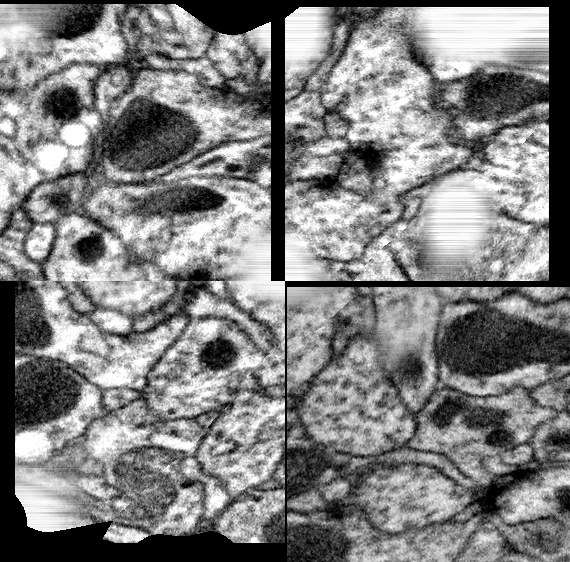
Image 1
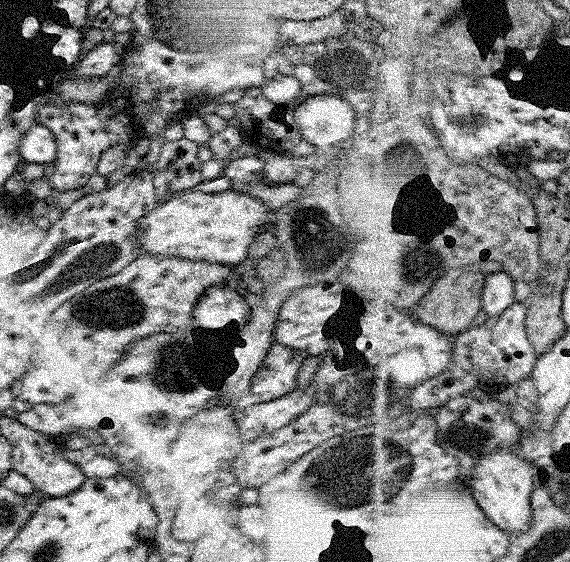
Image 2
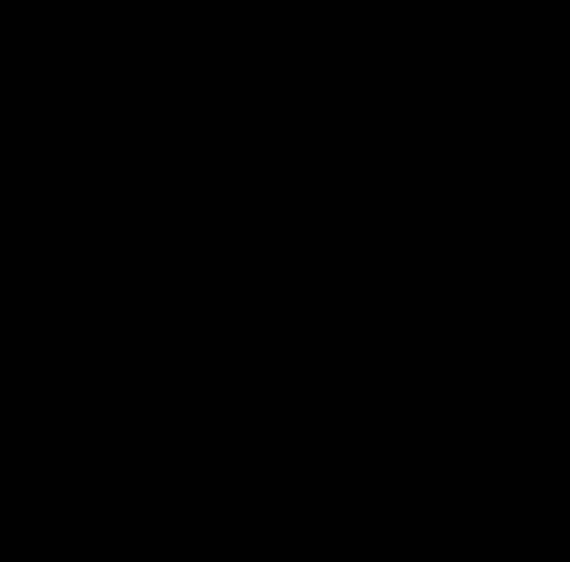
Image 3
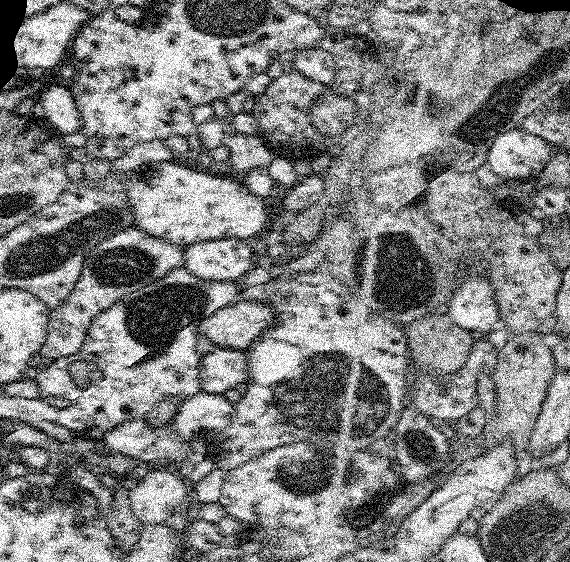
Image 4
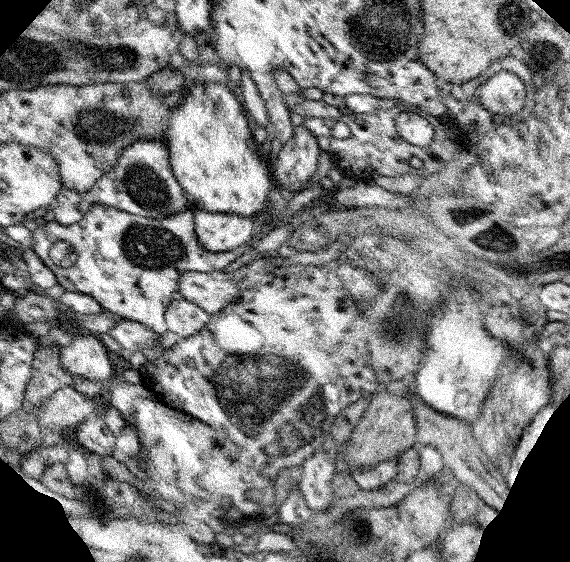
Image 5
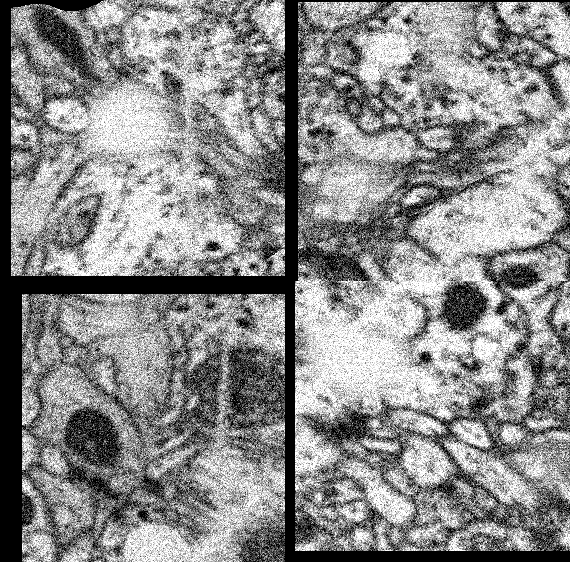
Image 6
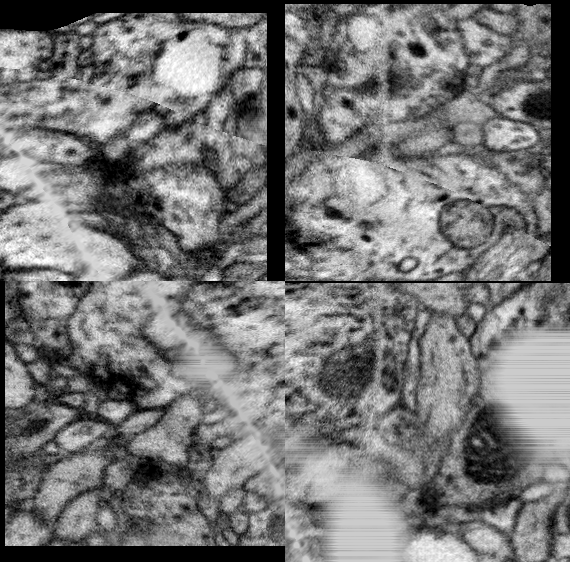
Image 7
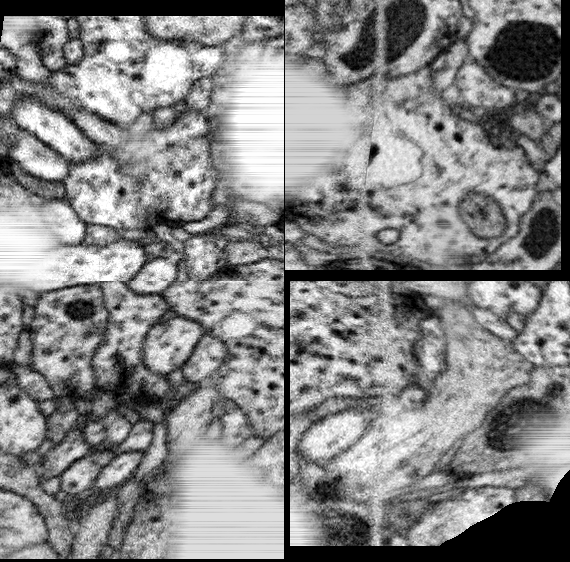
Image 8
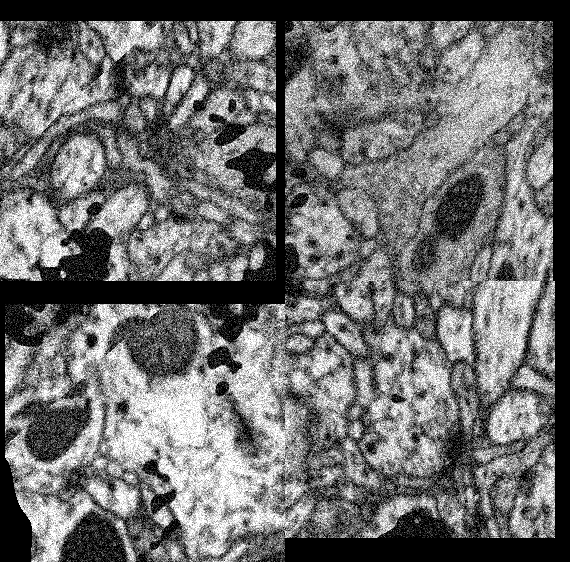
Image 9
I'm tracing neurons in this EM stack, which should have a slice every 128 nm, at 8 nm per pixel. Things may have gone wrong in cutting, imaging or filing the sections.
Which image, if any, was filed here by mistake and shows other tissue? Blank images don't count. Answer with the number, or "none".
1

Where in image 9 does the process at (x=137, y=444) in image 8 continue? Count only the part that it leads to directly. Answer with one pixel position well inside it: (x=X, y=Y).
(x=181, y=75)

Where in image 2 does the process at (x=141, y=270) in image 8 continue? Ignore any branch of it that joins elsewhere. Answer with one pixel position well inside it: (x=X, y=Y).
(x=219, y=309)

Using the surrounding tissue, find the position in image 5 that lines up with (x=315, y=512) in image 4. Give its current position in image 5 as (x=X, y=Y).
(x=195, y=493)

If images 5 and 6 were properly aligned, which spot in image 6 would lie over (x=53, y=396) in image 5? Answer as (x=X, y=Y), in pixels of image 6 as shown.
(x=418, y=528)

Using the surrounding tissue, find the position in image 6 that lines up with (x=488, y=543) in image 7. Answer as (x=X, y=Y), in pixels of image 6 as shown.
(x=116, y=535)

